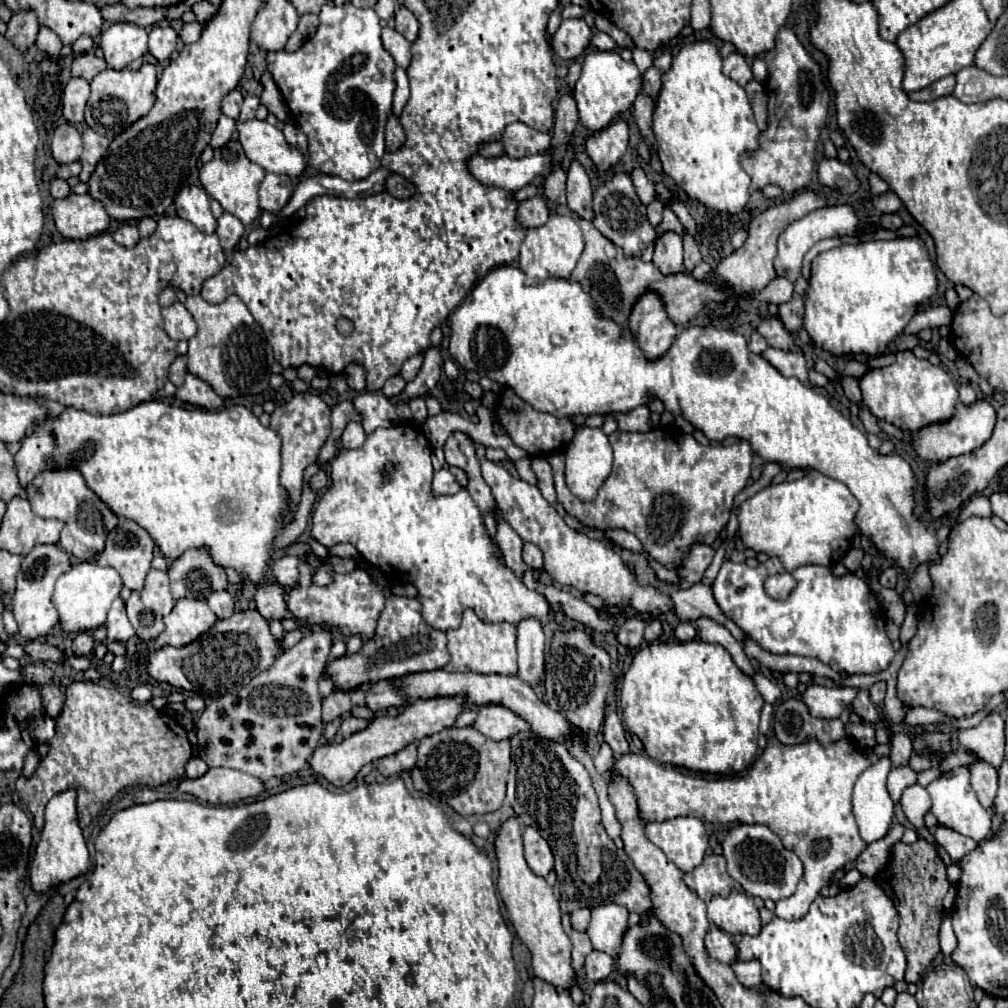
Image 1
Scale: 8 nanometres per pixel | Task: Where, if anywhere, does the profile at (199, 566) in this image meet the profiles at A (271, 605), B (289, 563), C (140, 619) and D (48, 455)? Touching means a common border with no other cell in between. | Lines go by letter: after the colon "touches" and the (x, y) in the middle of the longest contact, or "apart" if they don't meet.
A: apart
B: apart
C: touches (169, 586)
D: touches (199, 547)

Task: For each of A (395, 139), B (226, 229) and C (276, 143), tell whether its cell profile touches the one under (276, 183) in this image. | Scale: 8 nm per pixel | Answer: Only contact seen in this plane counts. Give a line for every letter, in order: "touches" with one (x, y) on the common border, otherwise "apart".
A: apart
B: apart
C: touches (279, 173)

